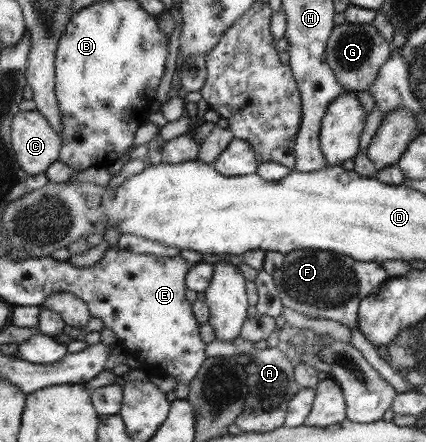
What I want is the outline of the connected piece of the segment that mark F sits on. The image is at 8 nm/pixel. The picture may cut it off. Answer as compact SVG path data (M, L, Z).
M300 249L286 253L282 264L271 274L271 277L282 306L294 312L314 316L314 318L326 318L326 320L340 322L346 328L358 327L359 302L371 292L378 290L389 278L380 263L376 261L357 261L338 252L314 251L313 249Z

